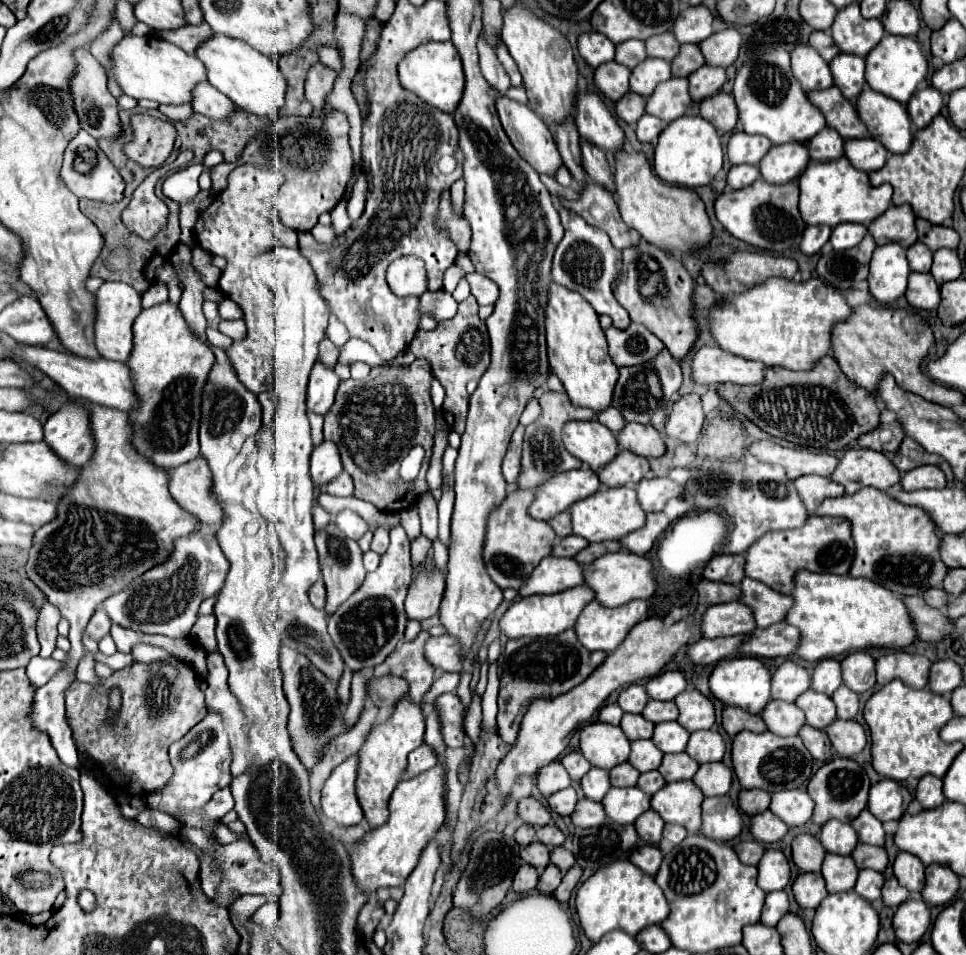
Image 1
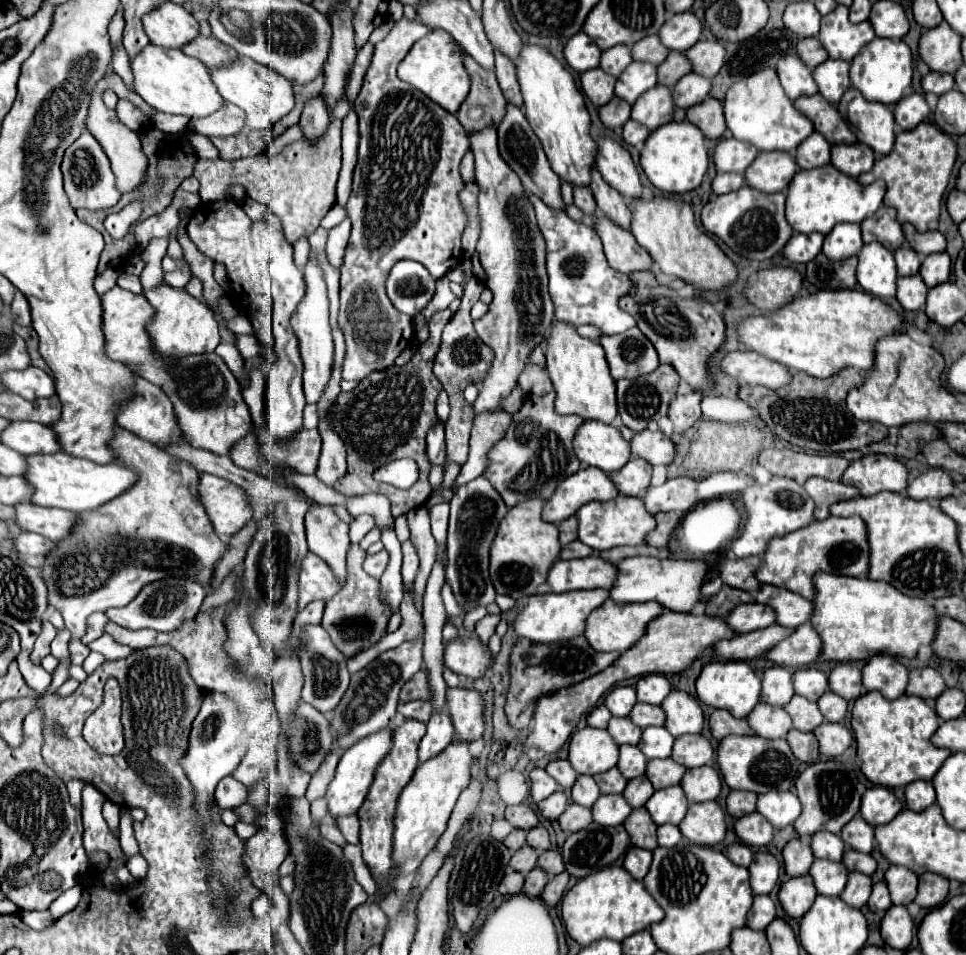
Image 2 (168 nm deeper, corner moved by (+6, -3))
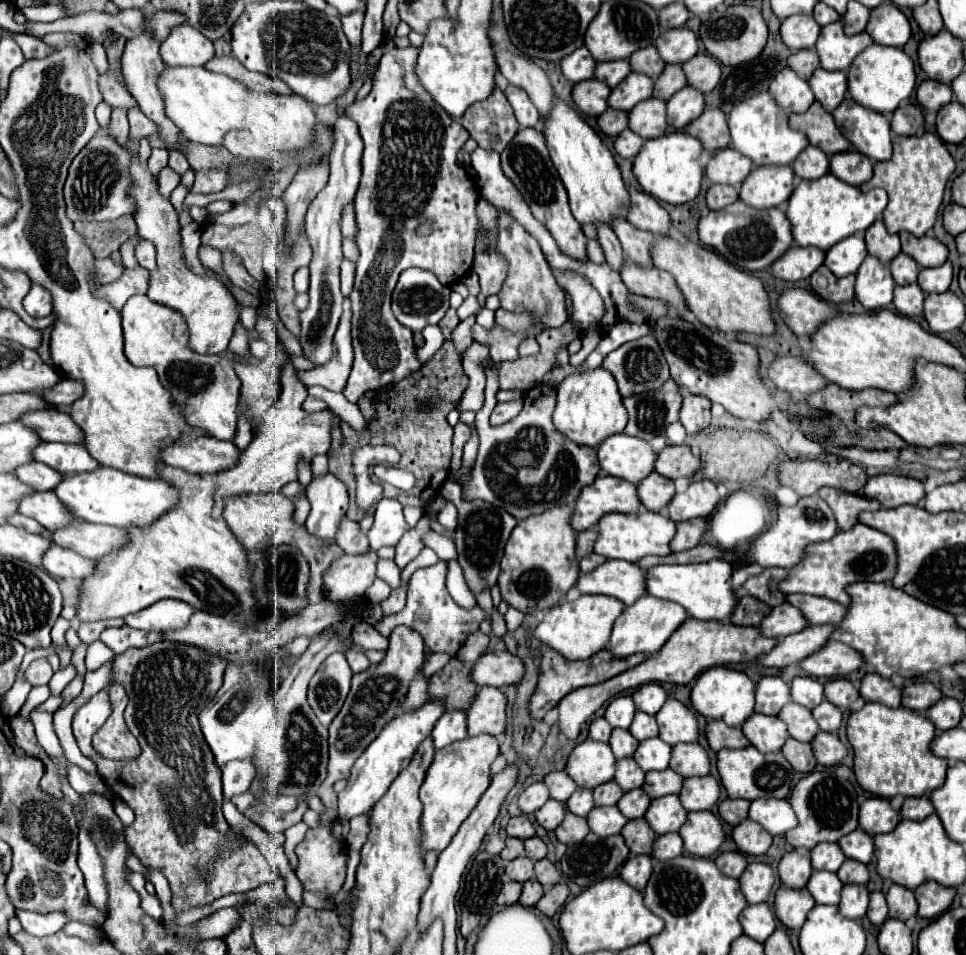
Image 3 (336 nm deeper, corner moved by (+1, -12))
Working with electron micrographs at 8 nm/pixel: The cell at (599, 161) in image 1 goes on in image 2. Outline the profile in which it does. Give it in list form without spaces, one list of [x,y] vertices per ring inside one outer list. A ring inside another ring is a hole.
[[[593,171],[591,191],[593,191],[597,207],[601,209],[603,215],[607,215],[609,219],[613,219],[619,227],[625,227],[625,229],[631,227],[633,213],[631,213],[631,209],[627,205],[627,199],[621,199],[621,195],[603,181],[603,177],[601,177],[599,171]]]

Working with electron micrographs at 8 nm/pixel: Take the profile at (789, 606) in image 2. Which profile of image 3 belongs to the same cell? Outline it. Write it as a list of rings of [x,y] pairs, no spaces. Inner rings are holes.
[[[788,594],[786,602],[796,606],[802,616],[808,620],[810,626],[816,624],[838,624],[842,620],[842,612],[846,612],[846,606],[826,600],[820,596],[808,596],[808,594]]]

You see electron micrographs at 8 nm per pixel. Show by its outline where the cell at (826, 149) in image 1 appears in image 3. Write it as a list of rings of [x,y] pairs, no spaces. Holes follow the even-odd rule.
[[[808,146],[796,160],[794,160],[796,176],[804,180],[816,180],[830,172],[830,158],[814,146]]]

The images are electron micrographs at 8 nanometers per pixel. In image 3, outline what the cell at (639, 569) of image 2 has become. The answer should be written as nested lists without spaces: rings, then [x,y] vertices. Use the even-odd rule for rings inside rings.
[[[714,558],[702,564],[678,564],[678,566],[654,566],[646,574],[646,592],[660,600],[680,604],[690,618],[698,620],[724,620],[730,618],[736,594],[730,586],[732,566],[724,558]]]

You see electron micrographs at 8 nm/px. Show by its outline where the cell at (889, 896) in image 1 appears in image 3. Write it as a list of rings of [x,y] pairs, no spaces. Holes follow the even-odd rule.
[[[872,892],[870,894],[870,906],[868,906],[866,916],[876,926],[880,926],[888,918],[888,904],[886,904],[886,896],[882,892]]]

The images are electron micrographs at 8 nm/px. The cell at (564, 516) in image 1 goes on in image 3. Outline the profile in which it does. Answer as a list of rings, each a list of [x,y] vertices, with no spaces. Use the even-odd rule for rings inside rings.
[[[594,528],[578,532],[578,538],[576,538],[576,556],[578,558],[588,556],[592,552],[592,548],[594,548],[594,540],[596,540],[596,530]]]

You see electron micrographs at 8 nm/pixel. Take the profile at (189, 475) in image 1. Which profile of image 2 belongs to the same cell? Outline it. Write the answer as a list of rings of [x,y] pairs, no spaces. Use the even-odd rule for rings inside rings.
[[[201,473],[199,495],[219,535],[235,535],[253,517],[253,507],[245,489],[227,479]]]

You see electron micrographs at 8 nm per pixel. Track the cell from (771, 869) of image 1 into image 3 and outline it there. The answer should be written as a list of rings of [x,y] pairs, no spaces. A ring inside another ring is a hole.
[[[762,862],[748,864],[746,872],[740,878],[740,884],[742,884],[742,892],[748,904],[766,902],[774,886],[774,870]]]

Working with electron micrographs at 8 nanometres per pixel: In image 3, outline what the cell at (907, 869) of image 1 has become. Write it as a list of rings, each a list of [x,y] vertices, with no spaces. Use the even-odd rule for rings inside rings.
[[[892,884],[888,888],[886,900],[888,900],[890,916],[892,918],[898,918],[898,920],[908,920],[918,910],[918,902],[916,902],[914,892],[910,888],[900,886],[900,884]]]

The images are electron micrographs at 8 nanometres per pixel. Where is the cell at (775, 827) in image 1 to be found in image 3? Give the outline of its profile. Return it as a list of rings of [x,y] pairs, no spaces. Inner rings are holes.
[[[744,820],[742,824],[738,824],[732,832],[732,838],[742,854],[752,854],[752,856],[766,854],[772,844],[770,832],[766,832],[754,820]]]

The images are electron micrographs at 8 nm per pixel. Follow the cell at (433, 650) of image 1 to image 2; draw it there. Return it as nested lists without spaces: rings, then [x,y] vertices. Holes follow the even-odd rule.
[[[471,635],[465,637],[465,641],[463,639],[451,641],[445,647],[443,661],[451,671],[467,675],[471,679],[479,679],[493,665],[493,653],[489,651],[487,645],[479,641],[477,635]]]

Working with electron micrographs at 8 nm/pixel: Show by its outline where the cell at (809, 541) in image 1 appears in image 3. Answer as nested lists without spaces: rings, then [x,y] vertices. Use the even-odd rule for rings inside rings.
[[[854,524],[850,530],[838,532],[830,540],[806,546],[806,552],[802,554],[802,560],[788,570],[788,576],[778,584],[778,590],[784,592],[784,594],[800,592],[800,594],[824,596],[824,598],[830,598],[830,600],[840,602],[840,604],[846,606],[850,602],[850,598],[846,598],[846,592],[844,592],[846,584],[862,582],[862,580],[866,580],[866,582],[886,582],[886,580],[890,580],[890,576],[894,576],[894,542],[884,532],[878,532],[878,530],[874,530],[870,526],[864,526],[864,524]]]

